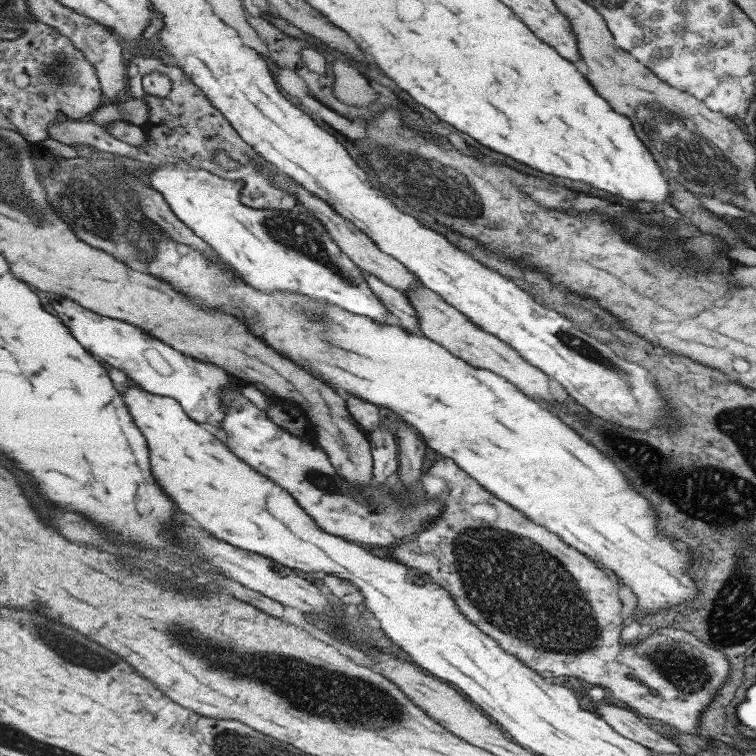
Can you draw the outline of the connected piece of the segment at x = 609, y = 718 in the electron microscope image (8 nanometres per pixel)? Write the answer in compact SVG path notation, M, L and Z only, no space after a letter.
M605 700L593 703L593 710L601 715L601 719L607 722L613 731L621 734L624 738L632 739L633 742L641 743L641 746L649 747L655 753L679 754L680 750L671 740L663 738L652 728L639 721L638 715L626 708L619 708Z

